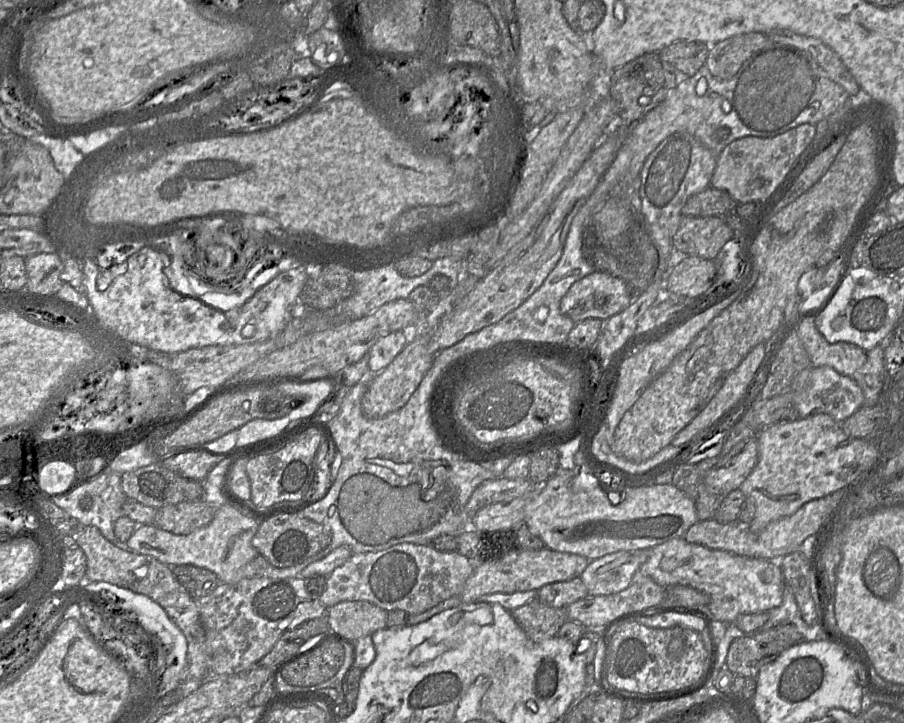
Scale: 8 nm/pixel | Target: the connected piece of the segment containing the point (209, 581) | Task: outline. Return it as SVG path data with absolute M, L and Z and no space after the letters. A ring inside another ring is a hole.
M168 565L178 582L193 599L210 594L221 583L211 570L194 565Z

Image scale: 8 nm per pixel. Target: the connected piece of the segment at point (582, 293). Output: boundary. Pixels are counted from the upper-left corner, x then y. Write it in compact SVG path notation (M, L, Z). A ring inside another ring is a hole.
M594 271L576 281L560 301L560 311L574 323L587 318L607 320L626 309L634 299L634 290L623 279L604 271Z

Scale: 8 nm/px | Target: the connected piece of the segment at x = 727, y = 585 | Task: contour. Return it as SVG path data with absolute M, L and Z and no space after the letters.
M683 537L675 538L673 540L667 541L663 544L659 544L653 547L652 549L650 549L650 556L648 560L640 567L640 574L643 576L650 577L656 584L662 587L673 587L673 586L682 585L682 586L694 588L698 591L701 591L707 594L710 598L709 604L706 608L701 608L701 609L709 612L713 620L718 620L718 621L724 622L725 624L733 624L734 620L739 615L742 615L742 614L756 614L756 613L768 612L773 608L779 607L782 604L783 592L786 586L784 581L784 576L778 561L739 556L723 550L713 550L699 544L688 543L685 539L683 539Z

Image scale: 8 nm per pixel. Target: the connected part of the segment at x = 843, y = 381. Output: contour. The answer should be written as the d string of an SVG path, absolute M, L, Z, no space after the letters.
M809 366L800 371L790 385L792 405L800 418L815 414L828 414L842 423L864 405L864 394L858 383L828 366Z

